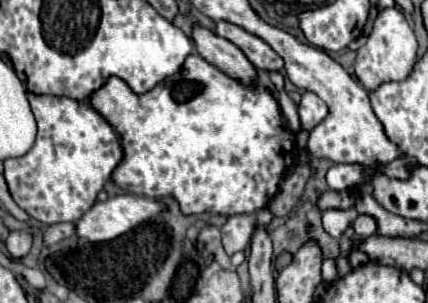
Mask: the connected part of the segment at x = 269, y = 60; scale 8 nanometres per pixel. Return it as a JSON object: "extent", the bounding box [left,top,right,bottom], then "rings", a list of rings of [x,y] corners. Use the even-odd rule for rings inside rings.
{"extent":[216,22,284,70],"rings":[[[218,22],[216,24],[216,34],[230,40],[232,44],[236,44],[256,68],[262,68],[262,70],[284,68],[284,60],[264,40],[260,40],[258,36],[248,34],[240,26],[234,26],[230,22]]]}

